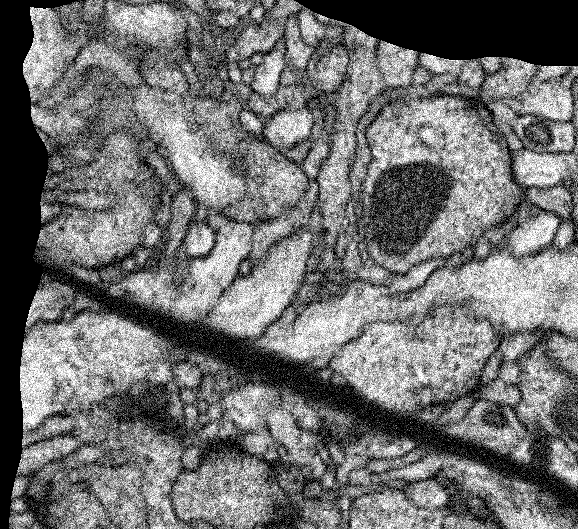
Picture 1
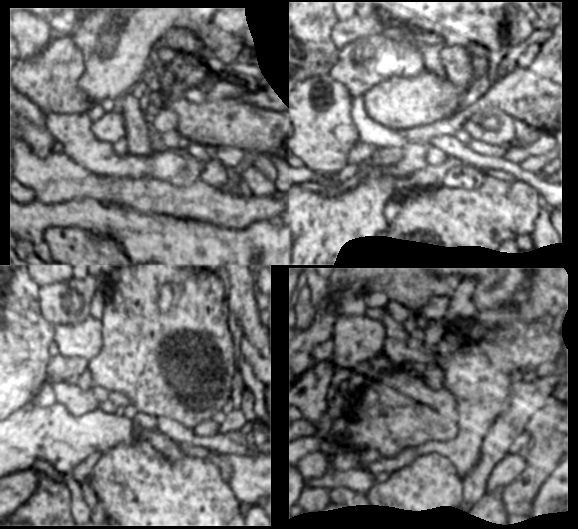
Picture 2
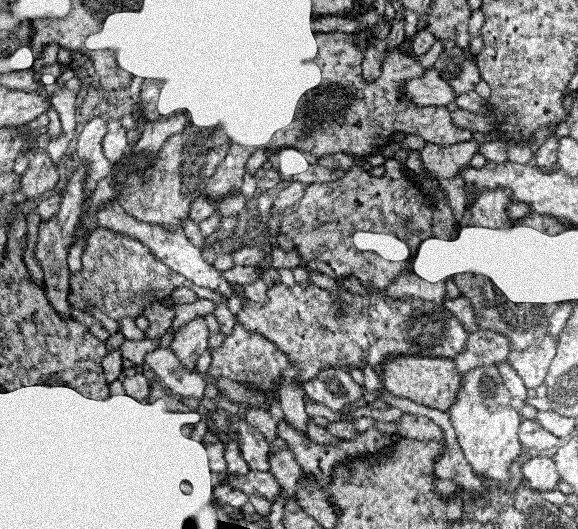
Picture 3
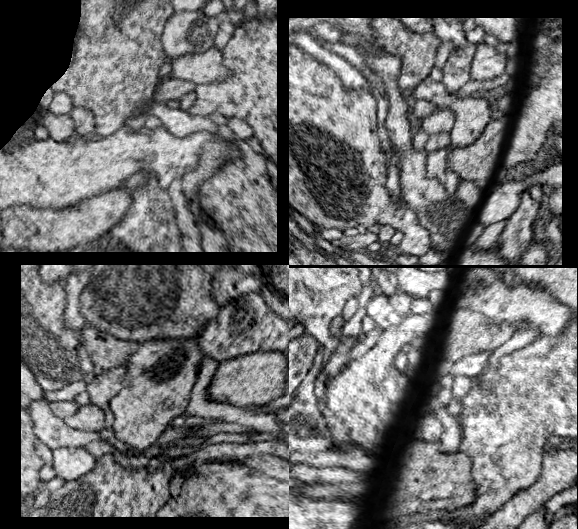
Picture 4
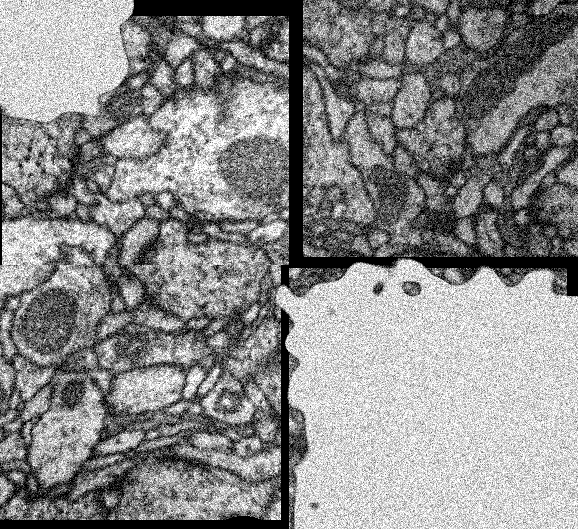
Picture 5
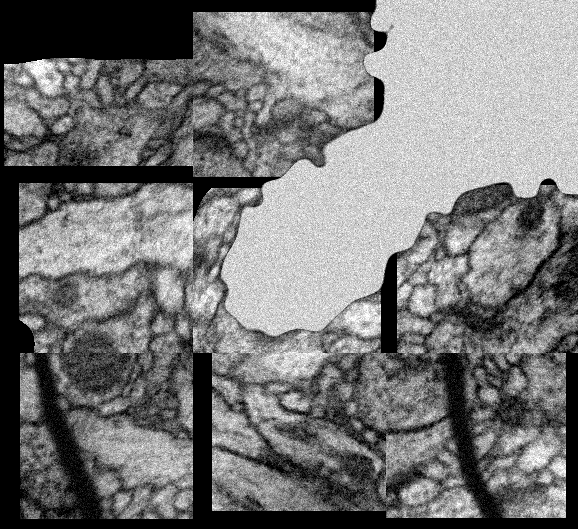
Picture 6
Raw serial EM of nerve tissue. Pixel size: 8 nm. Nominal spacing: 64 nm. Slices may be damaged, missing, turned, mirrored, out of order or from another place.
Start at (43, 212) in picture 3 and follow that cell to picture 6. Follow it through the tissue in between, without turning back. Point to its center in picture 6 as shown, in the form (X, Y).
(319, 447)

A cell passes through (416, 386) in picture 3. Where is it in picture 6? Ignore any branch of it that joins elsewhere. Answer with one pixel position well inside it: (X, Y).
(422, 395)

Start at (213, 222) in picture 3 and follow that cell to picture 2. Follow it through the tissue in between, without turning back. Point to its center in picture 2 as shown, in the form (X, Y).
(21, 195)

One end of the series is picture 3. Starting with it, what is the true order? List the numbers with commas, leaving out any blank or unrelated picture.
3, 5, 4, 2, 1, 6

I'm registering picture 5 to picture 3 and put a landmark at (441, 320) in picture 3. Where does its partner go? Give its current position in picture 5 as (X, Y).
(124, 341)

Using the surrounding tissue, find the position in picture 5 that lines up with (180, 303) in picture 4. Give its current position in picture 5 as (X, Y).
(75, 335)

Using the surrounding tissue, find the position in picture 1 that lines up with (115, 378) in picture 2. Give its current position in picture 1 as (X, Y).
(492, 210)

